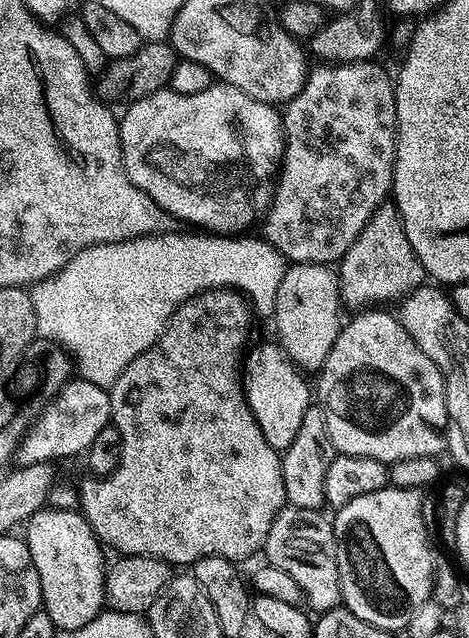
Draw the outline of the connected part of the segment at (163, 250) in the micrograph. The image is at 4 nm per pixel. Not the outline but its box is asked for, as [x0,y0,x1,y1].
[32,229,287,389]

